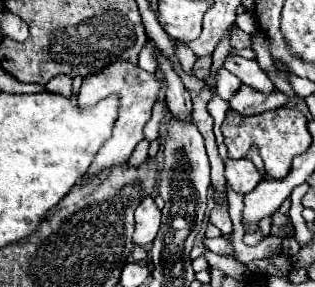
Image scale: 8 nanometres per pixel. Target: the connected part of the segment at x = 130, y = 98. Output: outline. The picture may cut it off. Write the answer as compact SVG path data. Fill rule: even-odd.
M111 63L111 67L105 67L103 71L83 79L83 85L81 85L79 95L77 95L77 105L79 107L91 107L97 101L105 99L107 95L111 95L111 93L119 95L121 105L119 105L119 119L113 127L111 139L99 149L95 161L91 163L91 167L89 167L89 171L87 171L87 175L81 183L87 183L89 177L97 175L99 171L109 169L109 167L119 165L119 163L125 163L129 159L129 155L133 153L137 143L145 137L143 127L151 119L151 107L159 99L161 85L163 85L163 81L157 77L157 73L147 73L139 65L133 65L133 63Z

